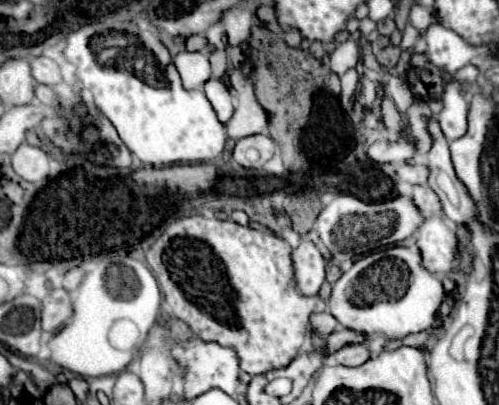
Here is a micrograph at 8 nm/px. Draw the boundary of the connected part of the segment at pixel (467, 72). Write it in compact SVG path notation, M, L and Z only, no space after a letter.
M463 67L463 69L459 69L459 71L455 73L455 79L461 81L463 85L465 85L465 83L475 83L475 79L477 79L477 69L475 69L475 67Z

